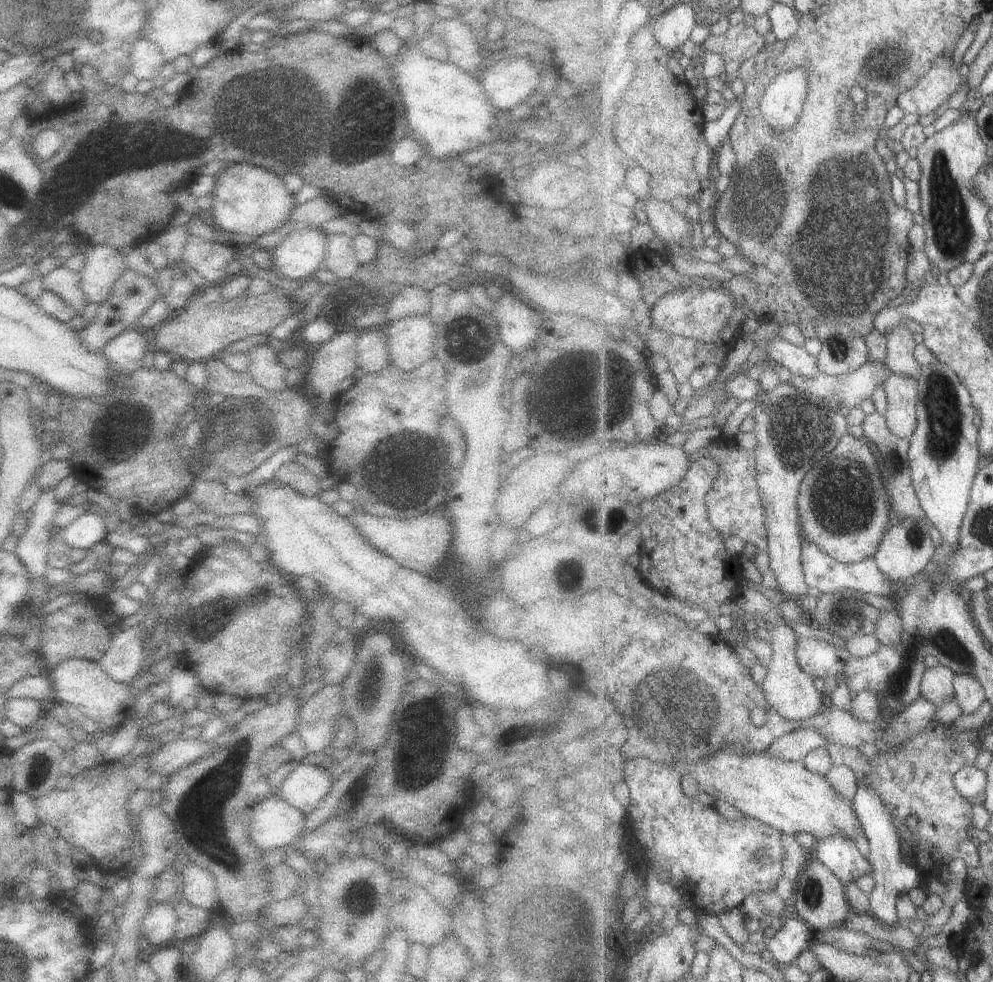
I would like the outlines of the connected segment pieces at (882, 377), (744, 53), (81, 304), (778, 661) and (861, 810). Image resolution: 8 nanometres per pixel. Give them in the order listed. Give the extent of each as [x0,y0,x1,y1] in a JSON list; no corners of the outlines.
[[790,359,892,416],[702,21,766,82],[42,265,89,316],[761,622,824,721],[854,782,922,927]]

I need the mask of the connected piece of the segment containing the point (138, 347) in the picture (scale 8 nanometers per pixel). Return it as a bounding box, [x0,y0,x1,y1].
[103,327,148,374]

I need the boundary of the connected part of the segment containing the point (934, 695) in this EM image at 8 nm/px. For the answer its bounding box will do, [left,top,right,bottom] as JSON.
[922,665,956,707]

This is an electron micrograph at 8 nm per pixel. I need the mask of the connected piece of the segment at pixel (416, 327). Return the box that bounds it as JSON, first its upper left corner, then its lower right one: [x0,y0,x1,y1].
[383,315,437,372]

